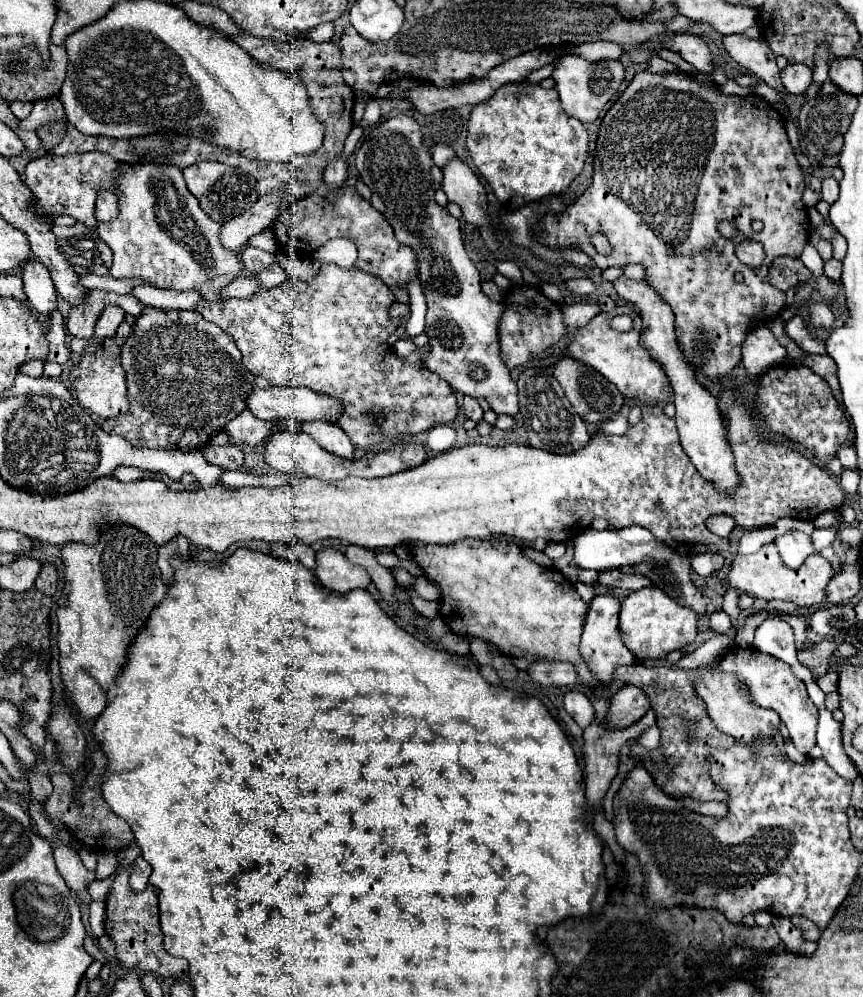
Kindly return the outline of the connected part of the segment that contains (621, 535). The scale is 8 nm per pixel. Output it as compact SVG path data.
M626 527L626 529L586 529L580 533L574 543L570 543L574 549L572 561L580 569L594 569L594 571L606 571L606 569L618 569L624 565L638 565L642 561L666 561L672 557L672 549L668 549L662 541L652 537L652 533L644 527Z

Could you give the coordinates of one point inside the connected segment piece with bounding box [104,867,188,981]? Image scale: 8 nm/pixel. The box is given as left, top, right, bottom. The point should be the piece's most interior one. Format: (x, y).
(132, 921)

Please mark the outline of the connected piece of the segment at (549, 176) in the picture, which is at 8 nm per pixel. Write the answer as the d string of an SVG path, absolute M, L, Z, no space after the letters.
M510 83L488 101L474 105L466 147L498 201L518 209L568 189L588 159L588 131L578 119L564 113L556 89Z

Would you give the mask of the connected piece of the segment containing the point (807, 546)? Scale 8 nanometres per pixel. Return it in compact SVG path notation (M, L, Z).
M788 531L788 533L780 535L774 543L776 543L778 551L780 551L782 561L792 569L800 567L804 563L804 559L814 553L810 537L806 533L802 533L802 531Z

